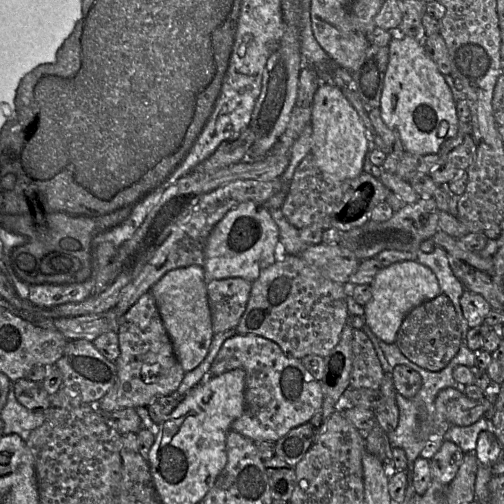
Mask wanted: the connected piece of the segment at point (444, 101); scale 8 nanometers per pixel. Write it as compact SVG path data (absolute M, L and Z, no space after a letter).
M401 32L393 34L388 46L389 61L381 95L381 117L397 133L405 151L418 155L435 154L445 141L459 132L457 101L424 44Z

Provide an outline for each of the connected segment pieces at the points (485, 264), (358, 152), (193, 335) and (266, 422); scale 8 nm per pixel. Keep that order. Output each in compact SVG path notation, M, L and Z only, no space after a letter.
M440 230L431 238L435 246L440 246L447 252L450 267L455 276L461 281L465 275L473 274L476 271L490 275L493 269L492 257L483 257L479 252L459 247L458 239Z
M320 82L311 106L312 154L318 167L332 178L352 179L364 171L369 152L367 129L357 111L335 84Z
M203 268L171 270L152 287L151 293L178 361L186 373L194 370L207 356L214 336Z
M236 334L227 339L212 364L210 376L218 376L237 368L243 369L246 373L245 409L242 416L233 422L231 429L255 443L277 442L291 429L310 422L313 415L322 406L323 392L320 382L311 376L300 359L286 355L272 340L252 334Z

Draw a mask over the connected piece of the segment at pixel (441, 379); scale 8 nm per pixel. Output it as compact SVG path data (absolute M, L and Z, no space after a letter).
M378 340L379 346L382 349L389 365L395 367L396 365L407 366L416 372L418 372L422 378L422 386L419 392L411 399L404 397L397 392L396 402L399 409L399 421L394 431L387 434L391 447L402 448L405 451L407 457L408 467L406 470L408 484L409 478L412 482L412 469L414 461L420 457L421 451L426 442L431 439L444 439L445 432L452 426L447 422L442 415L438 414L435 409L435 398L438 392L447 387L457 388L458 384L453 378L453 369L455 366L463 365L467 367L473 367L476 365L476 352L471 351L463 343L460 346L459 351L451 360L451 362L440 371L430 371L418 366L407 359L399 350L396 344L386 343L382 340Z

